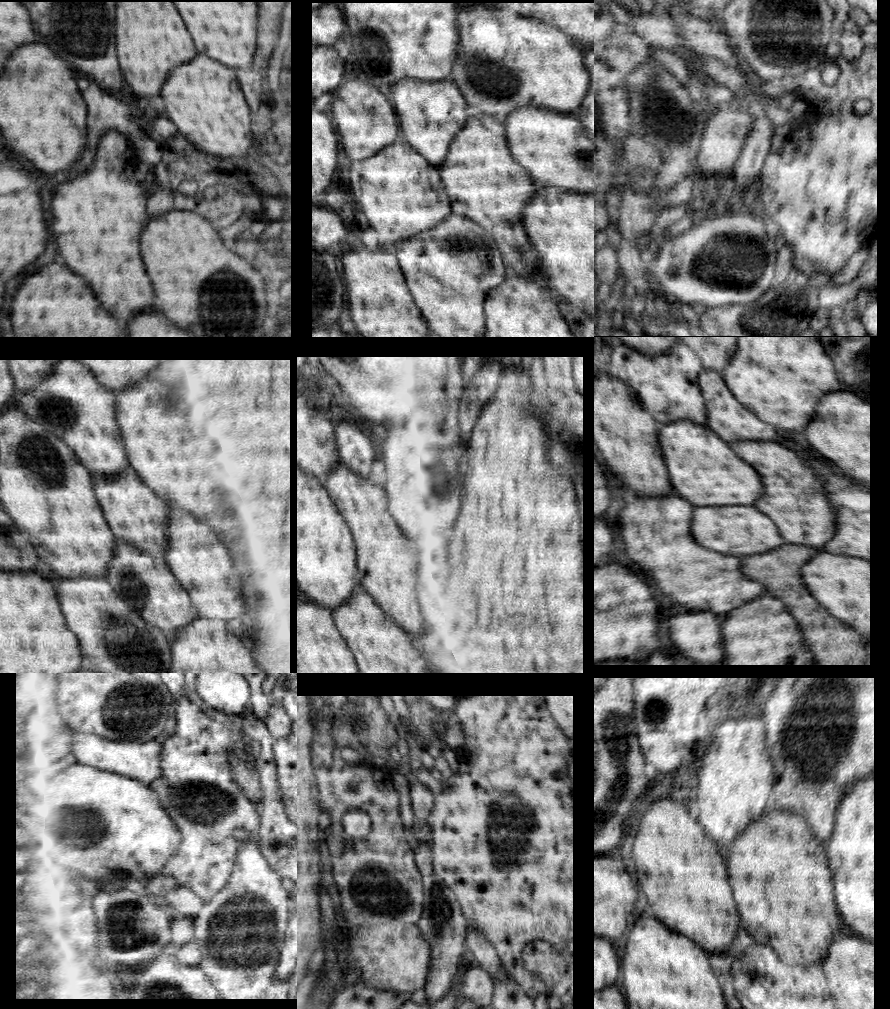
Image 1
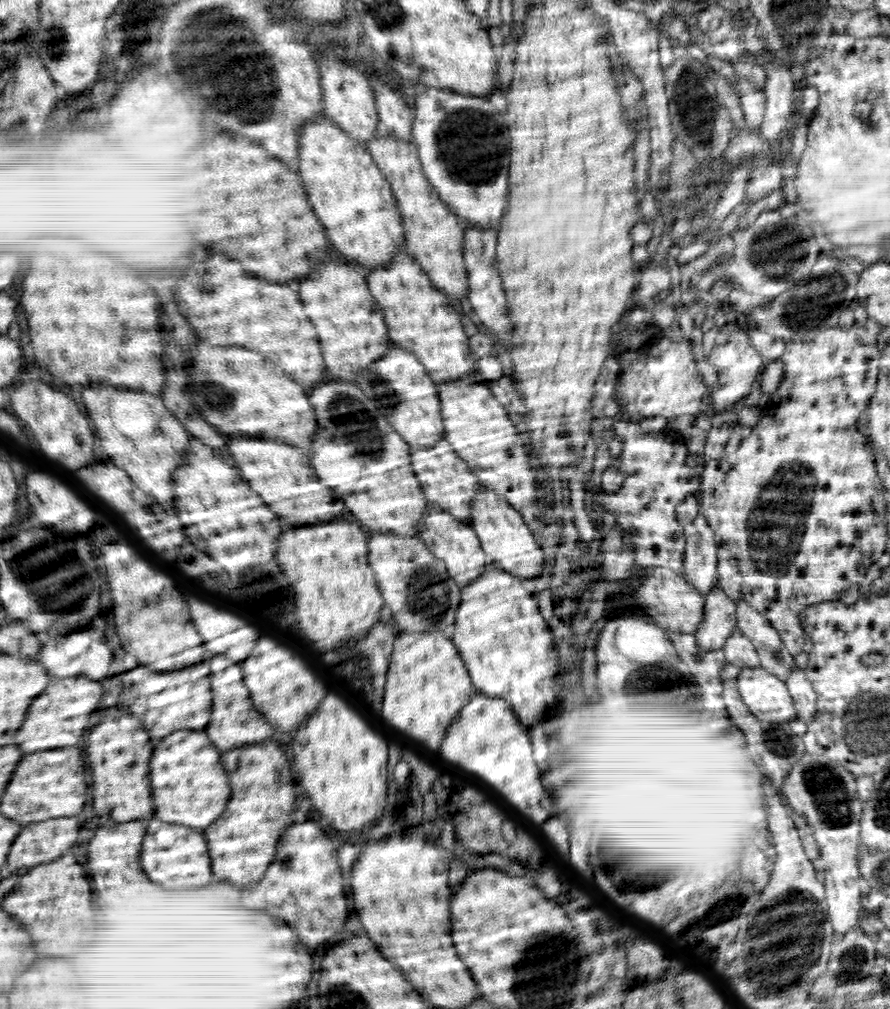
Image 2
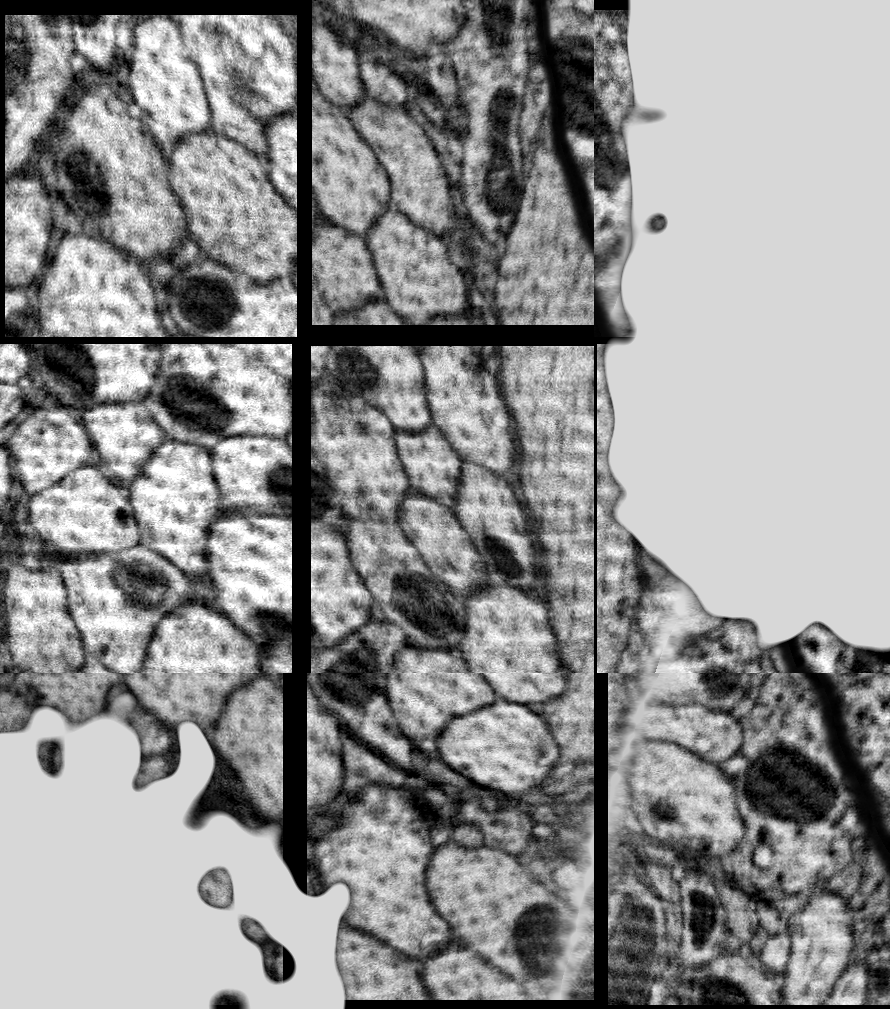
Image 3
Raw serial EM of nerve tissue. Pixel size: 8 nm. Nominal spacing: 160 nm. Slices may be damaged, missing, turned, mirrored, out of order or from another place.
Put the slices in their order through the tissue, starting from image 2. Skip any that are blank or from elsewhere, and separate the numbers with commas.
2, 1, 3

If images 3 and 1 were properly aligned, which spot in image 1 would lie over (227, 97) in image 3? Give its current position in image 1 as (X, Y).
(796, 750)

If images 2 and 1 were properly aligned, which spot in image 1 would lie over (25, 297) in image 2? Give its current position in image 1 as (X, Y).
(640, 988)

